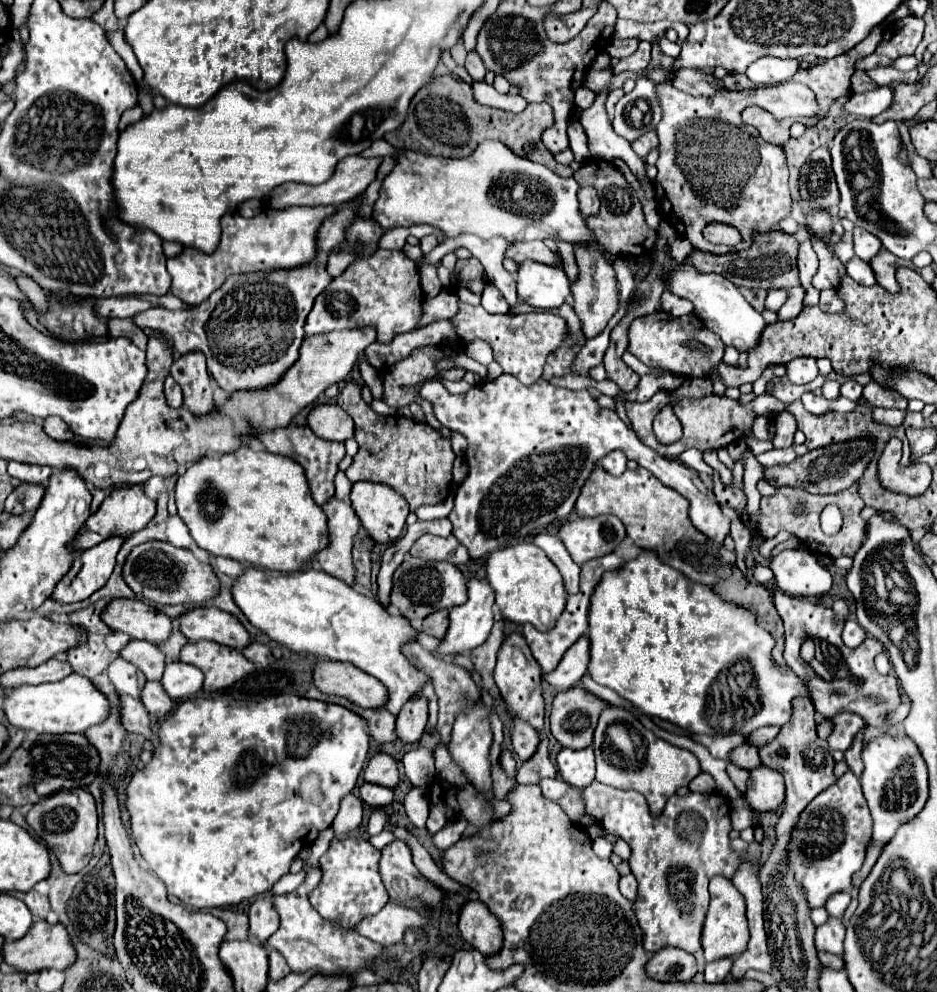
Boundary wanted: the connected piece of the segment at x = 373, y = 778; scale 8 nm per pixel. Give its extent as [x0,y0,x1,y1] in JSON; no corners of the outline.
[364,753,398,787]

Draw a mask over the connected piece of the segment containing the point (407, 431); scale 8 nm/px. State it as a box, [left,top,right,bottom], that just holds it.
[336,381,454,511]

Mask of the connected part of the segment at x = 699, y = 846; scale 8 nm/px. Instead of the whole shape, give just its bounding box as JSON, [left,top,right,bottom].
[582,781,742,953]

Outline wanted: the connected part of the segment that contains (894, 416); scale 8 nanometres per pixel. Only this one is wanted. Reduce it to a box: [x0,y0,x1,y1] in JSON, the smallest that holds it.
[872,409,906,427]

